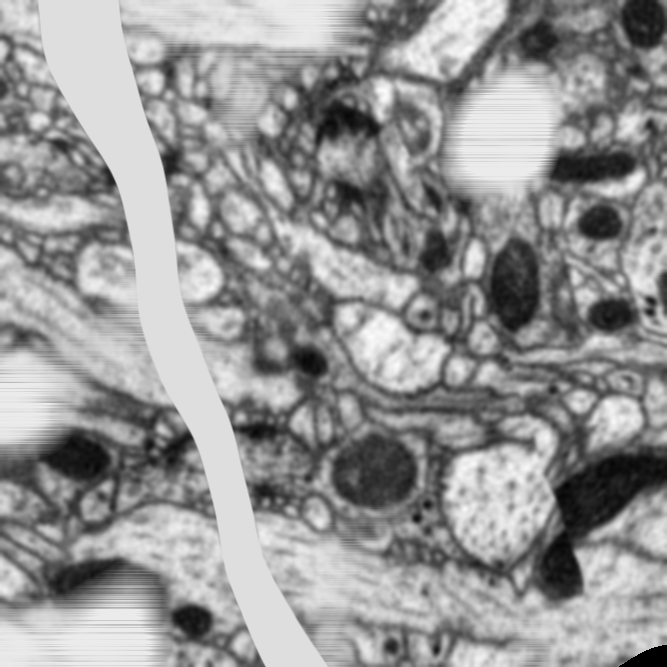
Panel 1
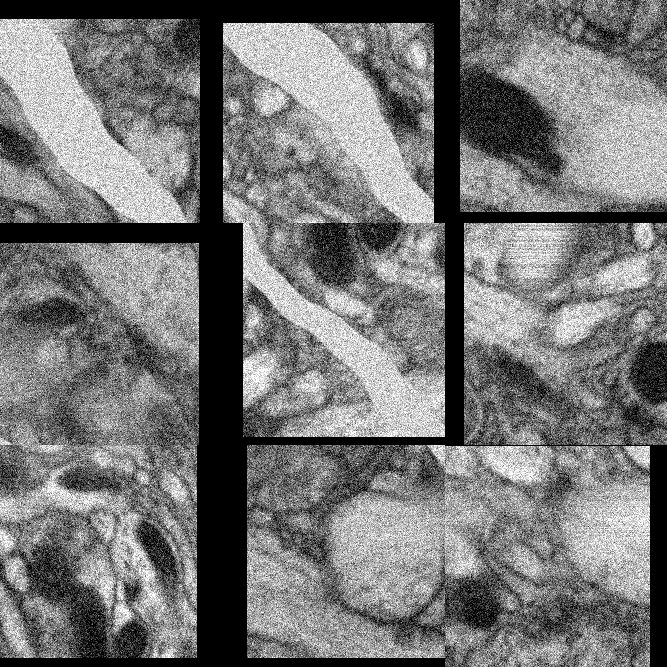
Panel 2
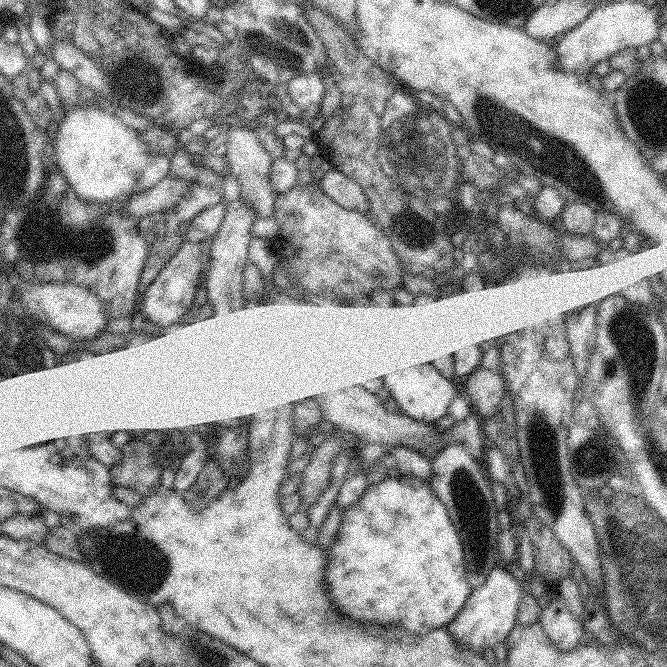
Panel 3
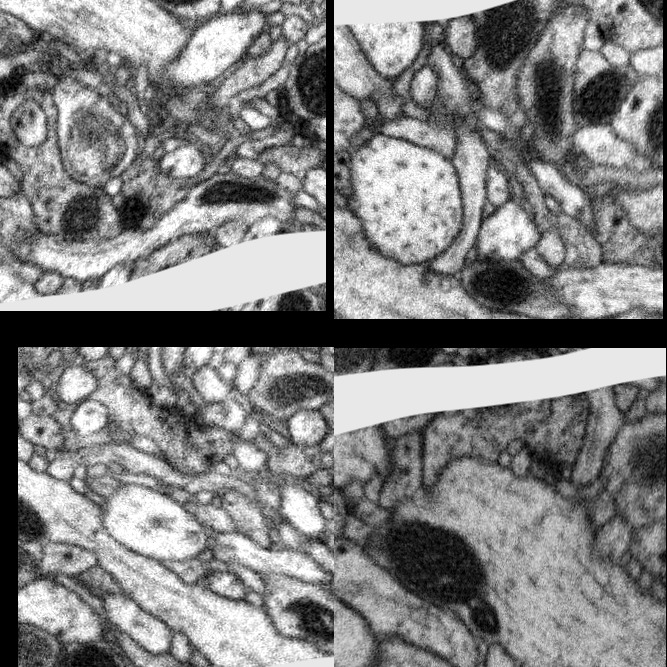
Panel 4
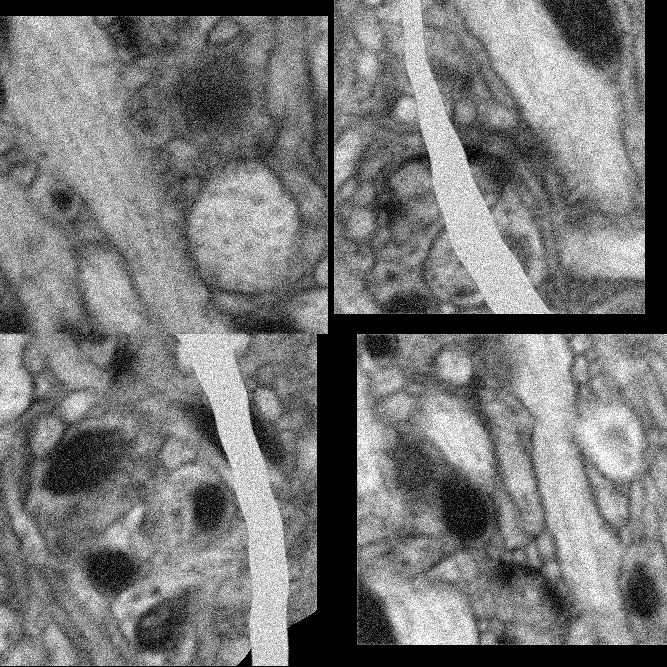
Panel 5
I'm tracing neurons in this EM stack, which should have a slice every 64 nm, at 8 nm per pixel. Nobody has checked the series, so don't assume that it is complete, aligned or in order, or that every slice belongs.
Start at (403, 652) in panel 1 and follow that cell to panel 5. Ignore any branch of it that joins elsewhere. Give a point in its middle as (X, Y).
(52, 198)

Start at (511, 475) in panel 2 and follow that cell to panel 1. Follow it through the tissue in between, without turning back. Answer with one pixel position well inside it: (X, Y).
(120, 274)

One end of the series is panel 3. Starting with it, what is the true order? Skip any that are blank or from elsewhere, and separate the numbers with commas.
3, 2, 4, 5, 1

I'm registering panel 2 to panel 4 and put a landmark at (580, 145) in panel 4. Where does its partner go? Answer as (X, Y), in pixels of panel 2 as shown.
(367, 268)

